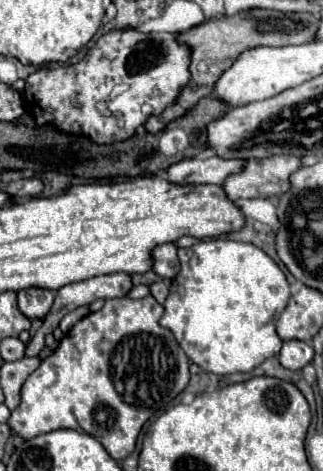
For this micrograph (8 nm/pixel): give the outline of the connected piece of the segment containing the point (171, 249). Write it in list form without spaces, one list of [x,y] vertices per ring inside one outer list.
[[[166,243],[154,249],[154,267],[152,271],[158,273],[164,279],[174,279],[178,273],[178,245],[176,243]]]

